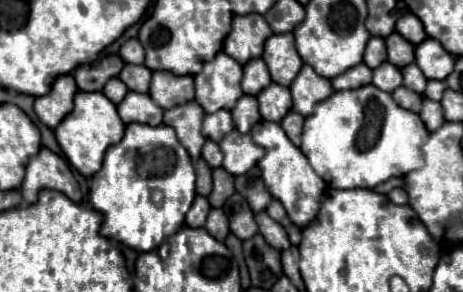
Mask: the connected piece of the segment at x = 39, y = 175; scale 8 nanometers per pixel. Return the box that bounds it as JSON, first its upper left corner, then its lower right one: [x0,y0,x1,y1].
[20,148,82,204]

